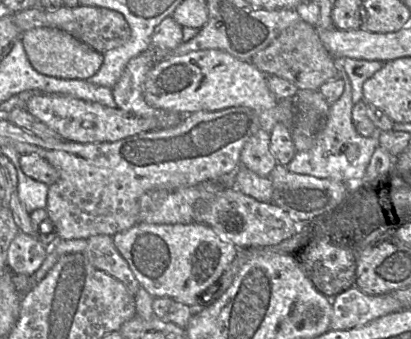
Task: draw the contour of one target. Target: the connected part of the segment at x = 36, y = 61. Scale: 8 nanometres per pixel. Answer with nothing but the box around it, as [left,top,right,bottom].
[20,26,103,80]

